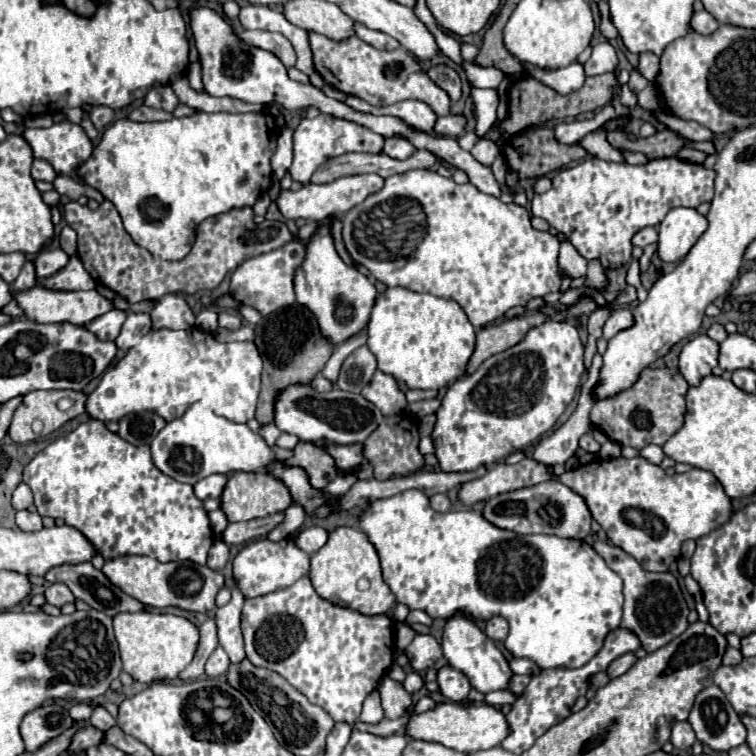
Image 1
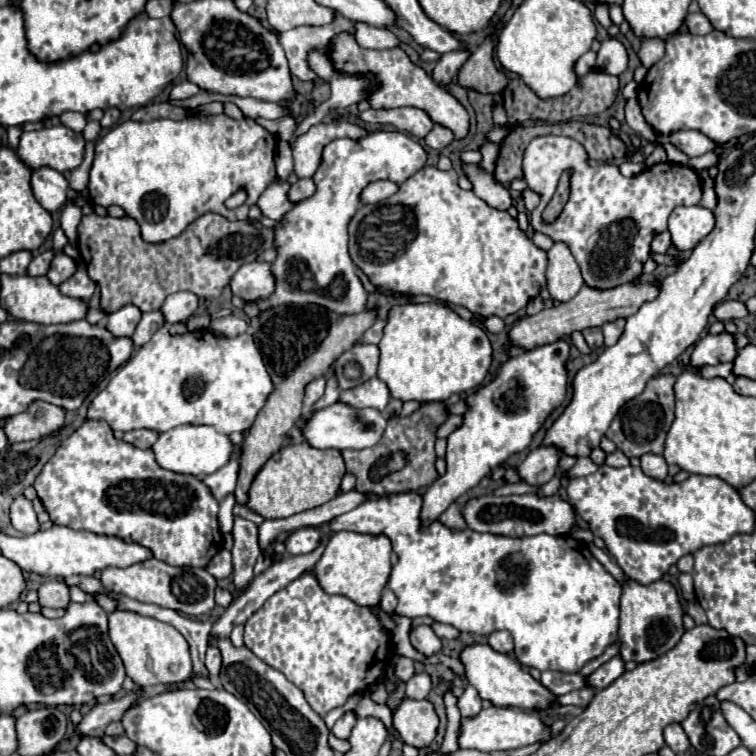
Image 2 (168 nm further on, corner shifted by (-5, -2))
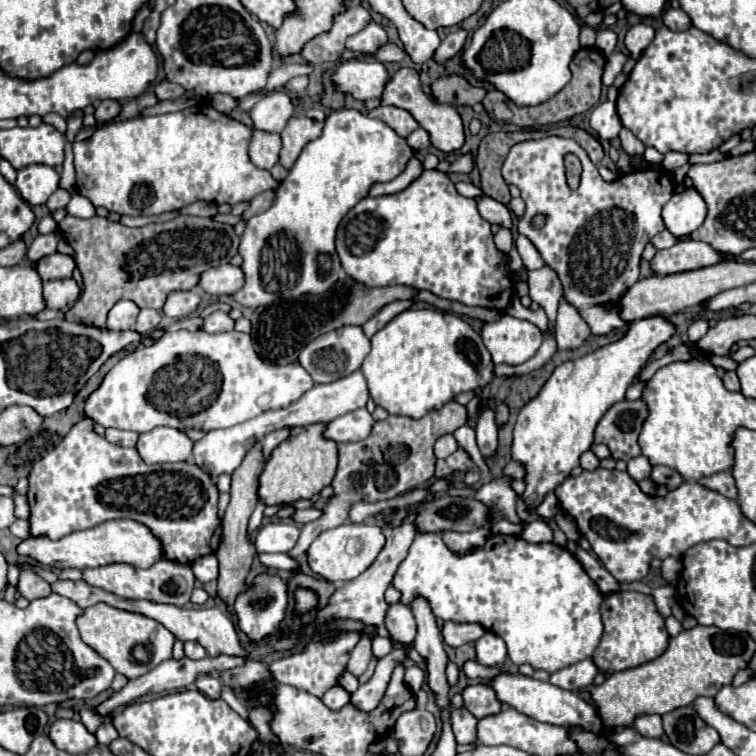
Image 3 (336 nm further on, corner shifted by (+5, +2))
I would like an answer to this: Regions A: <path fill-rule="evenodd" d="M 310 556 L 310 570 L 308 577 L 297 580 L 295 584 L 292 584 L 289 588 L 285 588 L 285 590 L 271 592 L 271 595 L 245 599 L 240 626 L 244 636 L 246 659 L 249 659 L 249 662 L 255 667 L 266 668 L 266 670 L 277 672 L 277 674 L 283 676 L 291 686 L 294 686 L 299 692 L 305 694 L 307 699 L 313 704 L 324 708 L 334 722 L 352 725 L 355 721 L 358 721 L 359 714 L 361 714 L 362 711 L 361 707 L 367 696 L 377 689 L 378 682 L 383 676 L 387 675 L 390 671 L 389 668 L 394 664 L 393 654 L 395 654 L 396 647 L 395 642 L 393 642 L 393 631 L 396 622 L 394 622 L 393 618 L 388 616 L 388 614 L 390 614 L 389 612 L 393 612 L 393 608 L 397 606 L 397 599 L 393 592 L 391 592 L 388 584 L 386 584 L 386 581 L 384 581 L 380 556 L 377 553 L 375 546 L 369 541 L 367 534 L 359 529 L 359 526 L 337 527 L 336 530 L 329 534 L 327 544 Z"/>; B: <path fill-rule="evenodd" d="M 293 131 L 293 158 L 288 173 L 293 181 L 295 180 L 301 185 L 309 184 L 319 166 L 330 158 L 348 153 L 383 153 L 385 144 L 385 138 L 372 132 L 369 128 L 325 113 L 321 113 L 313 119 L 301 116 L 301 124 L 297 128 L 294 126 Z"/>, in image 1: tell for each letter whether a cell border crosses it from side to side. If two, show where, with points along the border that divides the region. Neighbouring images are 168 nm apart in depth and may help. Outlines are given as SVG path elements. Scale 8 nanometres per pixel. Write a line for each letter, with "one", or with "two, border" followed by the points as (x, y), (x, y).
A: two, border (308, 577), (312, 587), (334, 605), (354, 609), (367, 615), (383, 613), (387, 615)
B: one

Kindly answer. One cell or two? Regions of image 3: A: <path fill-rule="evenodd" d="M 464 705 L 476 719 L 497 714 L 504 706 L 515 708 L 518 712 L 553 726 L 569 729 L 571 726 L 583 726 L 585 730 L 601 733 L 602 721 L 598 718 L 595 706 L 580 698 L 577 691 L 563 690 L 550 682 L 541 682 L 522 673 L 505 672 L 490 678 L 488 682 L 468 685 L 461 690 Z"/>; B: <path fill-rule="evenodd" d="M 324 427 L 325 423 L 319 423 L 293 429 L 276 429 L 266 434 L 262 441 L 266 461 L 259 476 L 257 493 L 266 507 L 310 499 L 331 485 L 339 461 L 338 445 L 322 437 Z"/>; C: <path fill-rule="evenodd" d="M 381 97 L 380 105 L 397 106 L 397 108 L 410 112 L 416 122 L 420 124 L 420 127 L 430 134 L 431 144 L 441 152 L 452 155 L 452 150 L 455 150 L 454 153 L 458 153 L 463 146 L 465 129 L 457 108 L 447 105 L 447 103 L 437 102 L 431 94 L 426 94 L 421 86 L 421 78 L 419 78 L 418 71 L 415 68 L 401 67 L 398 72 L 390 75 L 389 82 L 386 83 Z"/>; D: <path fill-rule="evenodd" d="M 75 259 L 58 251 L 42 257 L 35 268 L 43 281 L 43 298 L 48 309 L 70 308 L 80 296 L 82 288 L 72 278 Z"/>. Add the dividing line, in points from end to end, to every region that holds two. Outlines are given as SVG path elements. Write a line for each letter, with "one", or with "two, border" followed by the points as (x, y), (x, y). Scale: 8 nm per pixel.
A: two, border (488, 682), (495, 696), (504, 705)
B: two, border (290, 429), (287, 436), (266, 459)
C: one
D: two, border (71, 277), (57, 279), (43, 281)

